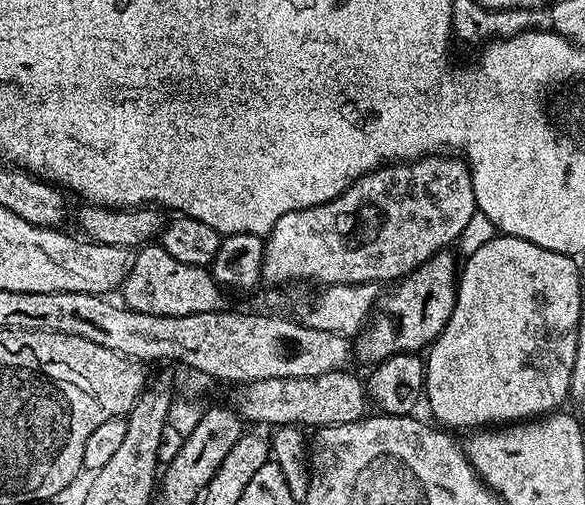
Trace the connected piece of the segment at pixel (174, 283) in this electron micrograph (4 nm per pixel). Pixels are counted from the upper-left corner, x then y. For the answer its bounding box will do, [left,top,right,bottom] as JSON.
[123,244,222,316]

